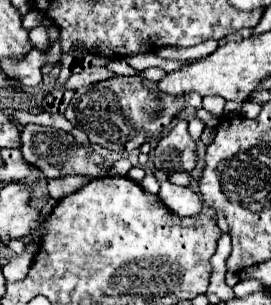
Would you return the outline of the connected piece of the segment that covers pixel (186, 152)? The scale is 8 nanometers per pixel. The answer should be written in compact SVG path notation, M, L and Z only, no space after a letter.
M180 120L174 128L170 128L170 130L160 138L160 142L158 142L156 150L154 150L154 164L156 164L156 168L164 168L164 166L160 166L160 164L162 164L160 158L179 158L181 168L185 172L192 171L196 168L197 163L197 154L194 154L194 148L196 148L196 142L194 142L194 140L190 138L190 134L188 134L188 122Z

